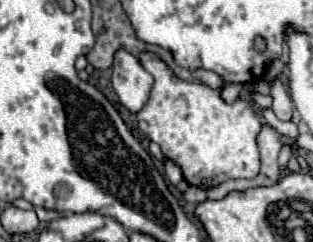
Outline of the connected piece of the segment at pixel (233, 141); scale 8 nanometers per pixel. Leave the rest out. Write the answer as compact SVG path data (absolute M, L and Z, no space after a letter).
M142 52L138 60L154 78L150 98L138 112L138 128L162 148L168 160L180 166L190 186L212 188L226 180L254 178L258 174L260 154L256 134L260 132L260 118L248 98L238 96L236 102L228 104L220 98L222 88L180 80L152 52Z

